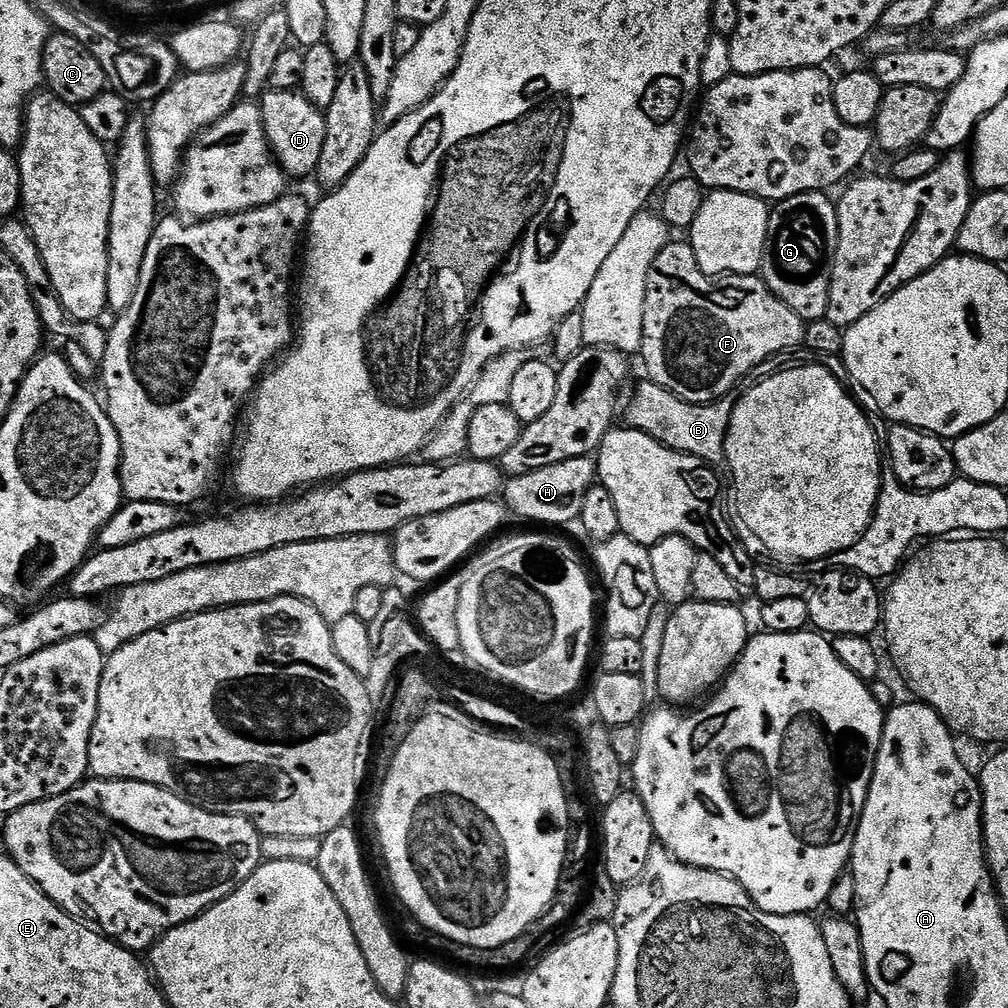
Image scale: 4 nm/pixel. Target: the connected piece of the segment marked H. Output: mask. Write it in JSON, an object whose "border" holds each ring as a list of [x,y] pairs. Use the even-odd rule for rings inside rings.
{"border":[[[592,456],[570,458],[566,462],[554,462],[554,466],[542,466],[521,476],[513,476],[503,485],[502,500],[507,511],[536,524],[568,524],[579,521],[582,498],[586,490],[597,483],[596,461]]]}

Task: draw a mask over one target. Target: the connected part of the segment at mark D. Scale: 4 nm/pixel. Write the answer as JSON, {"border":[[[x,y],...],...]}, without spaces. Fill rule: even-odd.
{"border":[[[268,90],[259,97],[258,103],[268,147],[272,149],[285,177],[311,177],[318,166],[318,158],[322,158],[322,145],[326,142],[324,112],[315,108],[299,90]]]}

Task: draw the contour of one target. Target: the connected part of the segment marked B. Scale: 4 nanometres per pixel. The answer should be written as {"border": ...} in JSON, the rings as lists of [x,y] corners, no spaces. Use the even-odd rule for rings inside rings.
{"border":[[[647,378],[641,380],[641,384],[633,390],[632,401],[628,404],[627,427],[636,428],[642,434],[662,442],[670,450],[703,460],[709,466],[723,465],[725,463],[724,443],[732,417],[733,401],[728,398],[721,398],[713,400],[710,404],[692,404],[688,400],[683,400],[681,396],[676,396],[670,390],[658,386],[652,380]]]}

